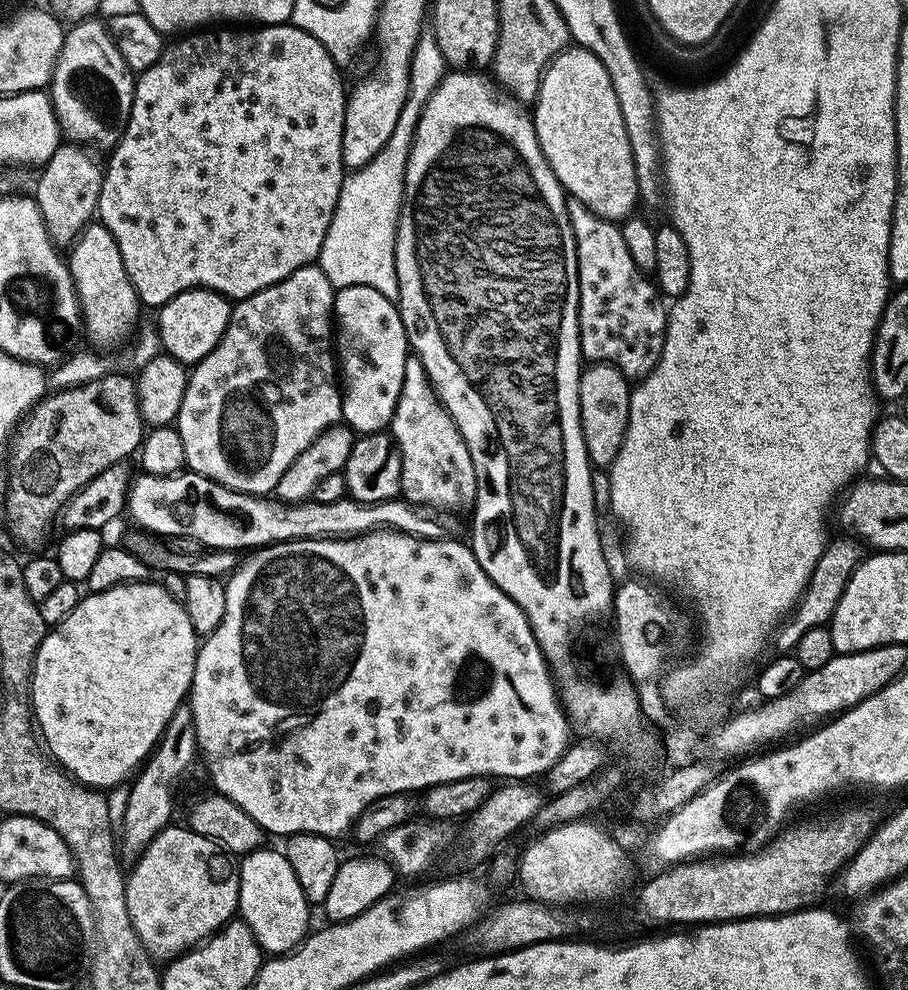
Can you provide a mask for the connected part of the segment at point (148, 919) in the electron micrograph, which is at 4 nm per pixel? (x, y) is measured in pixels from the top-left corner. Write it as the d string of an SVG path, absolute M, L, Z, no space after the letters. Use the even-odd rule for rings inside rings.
M169 826L154 838L143 856L135 861L133 868L136 869L127 877L126 902L130 906L134 930L138 930L142 946L156 962L178 960L201 944L207 944L217 932L237 919L240 911L240 869L237 861L210 838L194 834L187 826L176 827Z

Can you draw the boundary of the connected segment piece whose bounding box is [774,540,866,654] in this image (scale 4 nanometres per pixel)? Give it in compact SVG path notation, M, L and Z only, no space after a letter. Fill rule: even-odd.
M834 540L825 547L823 556L819 559L814 574L811 575L808 589L796 606L793 616L777 629L774 646L776 644L779 653L793 653L803 635L808 634L810 630L827 627L831 623L842 598L845 596L845 590L848 589L853 574L863 564L866 556L865 549L859 541L849 541L838 540L835 542Z

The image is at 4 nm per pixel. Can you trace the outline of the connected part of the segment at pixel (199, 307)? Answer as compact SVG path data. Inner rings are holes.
M205 288L183 292L159 309L158 329L163 351L185 366L202 363L216 349L218 342L222 342L232 321L233 307L233 301L217 292L208 292Z

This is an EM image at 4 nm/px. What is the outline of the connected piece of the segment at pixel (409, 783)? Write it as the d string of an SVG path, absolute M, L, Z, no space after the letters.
M381 530L381 531L378 531L378 532L367 532L367 533L366 533L366 535L364 535L364 536L357 536L357 537L355 537L355 538L329 538L329 539L327 539L327 540L287 540L287 542L286 542L286 543L285 543L285 544L270 544L270 545L268 545L268 547L267 547L267 548L257 548L257 549L255 549L255 551L253 551L253 552L252 552L252 553L251 553L251 554L248 554L248 555L245 555L245 556L244 556L244 557L243 557L243 560L242 560L242 563L241 563L241 565L240 565L240 567L239 567L239 568L238 568L238 569L237 569L237 571L236 571L236 572L234 572L234 573L233 573L233 574L232 574L232 575L230 575L230 576L228 576L228 577L227 577L227 580L226 580L226 618L225 618L225 619L224 619L224 621L223 621L223 622L222 622L222 626L218 626L218 630L217 630L217 631L216 631L216 632L215 632L215 634L214 634L214 635L213 635L213 636L210 636L210 637L207 637L207 639L205 639L205 640L204 640L204 641L203 641L203 643L201 643L201 646L200 646L200 654L199 654L199 656L197 656L197 658L196 658L196 669L195 669L195 670L194 670L194 682L193 682L193 683L192 683L192 691L191 691L191 693L190 693L190 707L191 707L191 710L192 710L192 717L193 717L193 718L194 718L194 726L195 726L195 727L196 727L196 746L197 746L197 749L198 749L198 752L199 752L199 755L200 755L200 756L201 756L201 757L202 757L202 764L203 764L203 760L204 760L204 764L205 764L205 766L206 766L206 767L208 767L208 772L209 772L209 774L210 774L210 775L212 775L212 784L213 784L213 786L214 786L214 787L216 787L216 788L213 788L213 789L215 789L215 791L216 791L216 792L217 792L217 793L219 793L219 795L221 795L221 796L225 796L225 797L226 797L226 798L230 798L230 802L234 802L234 806L242 806L242 810L246 810L246 814L250 814L250 818L254 818L254 822L258 822L258 826L262 826L262 830L263 830L263 831L264 831L264 833L265 833L265 834L267 834L267 835L268 835L268 836L269 836L269 837L272 837L272 836L281 836L281 838L287 838L287 837L290 837L290 836L297 836L297 835L298 835L298 834L314 834L314 835L315 835L315 836L324 836L324 837L325 837L325 838L326 838L326 839L328 839L328 840L331 840L331 841L333 841L333 842L336 842L336 841L339 841L339 839L338 839L338 838L339 838L339 836L344 836L344 835L346 835L346 834L347 834L347 832L348 832L348 835L349 835L349 833L351 833L351 832L352 832L352 831L353 831L353 829L355 829L355 827L356 827L356 820L357 820L357 819L358 819L358 817L359 817L359 816L361 816L361 814L363 814L363 813L364 813L364 811L366 811L366 810L367 810L367 809L368 809L368 808L369 808L369 806L371 806L371 805L372 805L372 804L377 804L377 803L378 803L378 802L379 802L379 801L380 801L380 800L381 800L381 799L382 799L382 798L386 798L386 797L387 797L387 796L393 796L393 795L394 795L394 794L402 794L402 793L403 793L403 792L407 792L407 793L409 793L409 794L423 794L423 793L425 793L425 792L427 792L427 791L428 791L428 789L430 789L430 788L433 788L433 787L434 787L434 786L442 786L442 785L443 785L443 784L445 784L445 783L446 783L446 782L458 782L458 781L459 781L459 780L461 780L461 779L462 779L462 778L474 778L474 777L475 777L475 776L487 776L487 777L489 777L489 778L497 778L497 777L496 777L496 776L508 776L508 777L504 777L504 778L507 778L507 779L508 779L508 780L509 780L509 781L512 781L512 782L532 782L532 781L535 781L535 780L536 780L536 779L534 779L534 778L535 778L535 776L538 776L538 778L544 778L544 777L545 777L545 776L546 776L546 775L547 775L547 773L548 773L548 772L549 772L549 771L550 771L550 769L552 769L552 768L554 768L554 766L556 766L556 764L558 764L558 762L560 762L560 760L561 760L561 758L563 758L563 757L564 757L564 756L565 756L565 754L566 754L566 753L567 753L567 751L568 751L568 750L569 750L569 749L570 749L570 747L571 747L571 745L572 745L572 741L573 741L573 738L574 738L574 730L573 730L573 728L572 728L572 726L571 726L571 721L570 721L570 719L569 719L569 718L568 718L568 717L567 717L567 712L566 712L566 711L564 711L564 708L563 708L563 705L562 705L562 704L561 704L561 702L560 702L560 700L559 700L559 693L558 693L558 691L557 691L557 690L556 690L556 685L555 685L555 680L553 680L553 679L552 679L552 673L551 673L551 668L550 668L550 667L548 667L548 660L547 660L547 659L546 659L546 657L545 657L545 656L544 656L544 655L543 655L543 654L542 654L542 650L541 650L541 649L540 649L540 647L539 647L539 646L538 646L538 638L534 638L534 630L533 630L533 629L532 629L532 627L531 627L531 626L530 626L530 622L529 622L529 621L528 621L528 619L527 619L527 618L526 618L526 614L525 614L525 613L524 613L524 612L523 612L523 611L522 611L522 609L521 609L521 608L520 608L520 607L518 607L518 606L517 606L517 605L516 605L516 604L515 604L515 603L514 603L514 602L513 602L513 600L511 600L511 599L510 599L510 598L509 598L509 597L508 597L508 596L507 596L507 594L506 594L506 593L505 593L505 592L503 592L503 591L502 591L502 589L501 589L501 588L500 588L500 587L499 587L499 586L498 586L498 585L496 585L496 584L495 584L495 583L494 583L494 582L493 582L493 581L492 581L492 580L491 580L491 578L490 578L490 577L489 577L489 576L488 576L488 575L487 575L487 574L486 574L486 570L482 570L482 566L481 566L481 565L480 565L480 563L479 563L479 562L478 562L478 558L477 558L477 557L476 557L476 556L475 556L475 555L474 555L474 553L473 553L473 552L472 552L472 550L471 550L471 547L469 547L469 545L468 545L468 544L467 544L467 543L464 543L464 544L459 544L459 542L458 542L458 541L456 541L456 540L448 540L448 539L449 539L449 538L441 538L441 539L438 539L438 540L420 540L420 539L419 539L419 538L417 538L417 536L407 536L407 535L406 535L406 533L405 533L405 532L394 532L394 531L391 531L391 530Z

